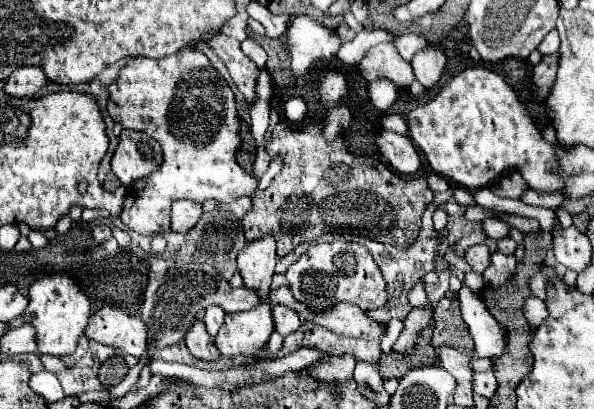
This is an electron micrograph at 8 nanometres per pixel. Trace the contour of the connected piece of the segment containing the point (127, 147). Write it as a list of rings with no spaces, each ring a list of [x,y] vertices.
[[[123,130],[111,160],[111,170],[123,184],[131,184],[133,180],[145,178],[145,174],[151,174],[161,162],[163,152],[159,142],[137,130]]]

